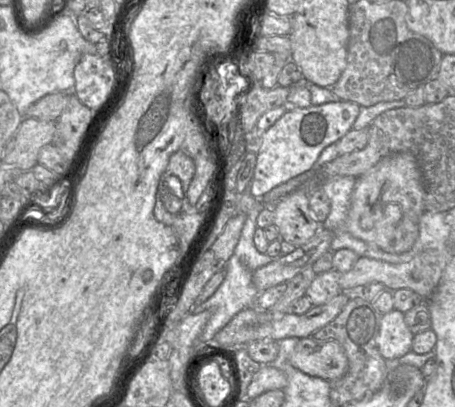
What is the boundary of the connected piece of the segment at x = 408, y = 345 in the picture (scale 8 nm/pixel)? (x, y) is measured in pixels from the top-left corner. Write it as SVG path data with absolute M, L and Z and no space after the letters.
M393 309L383 314L377 335L377 348L385 360L400 358L412 351L414 334L404 320L404 313Z

